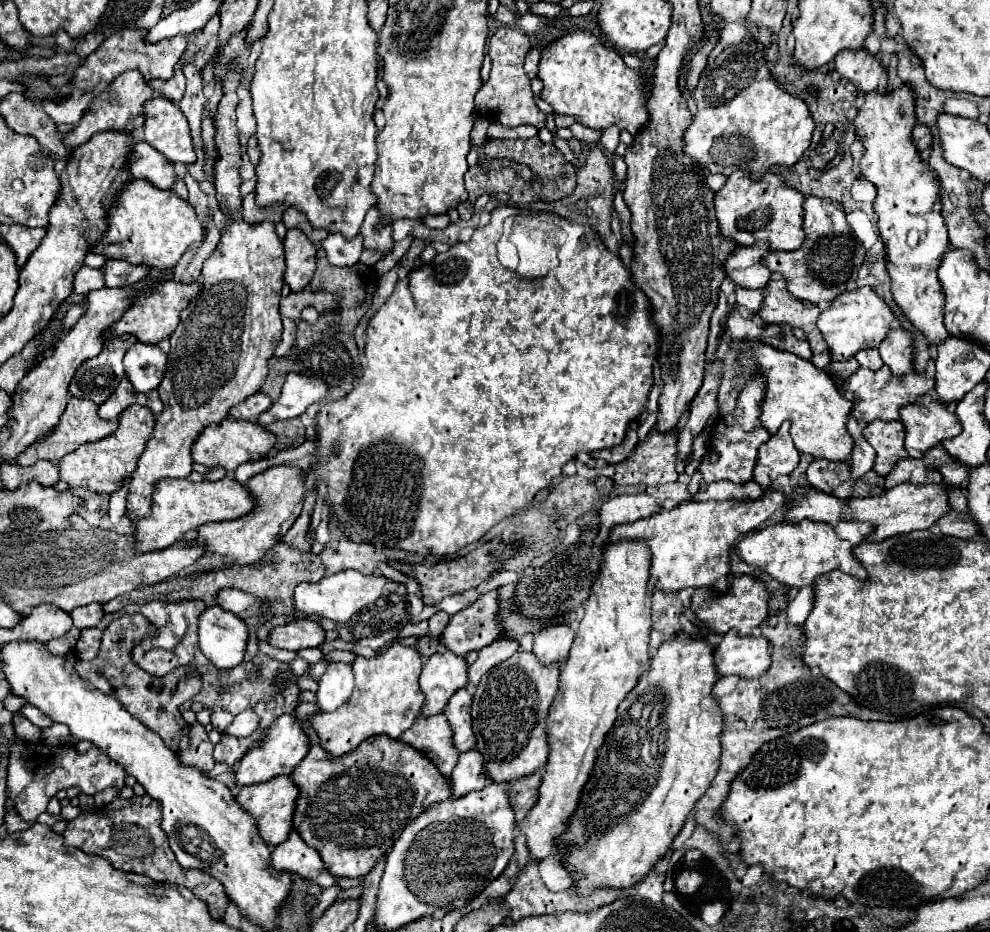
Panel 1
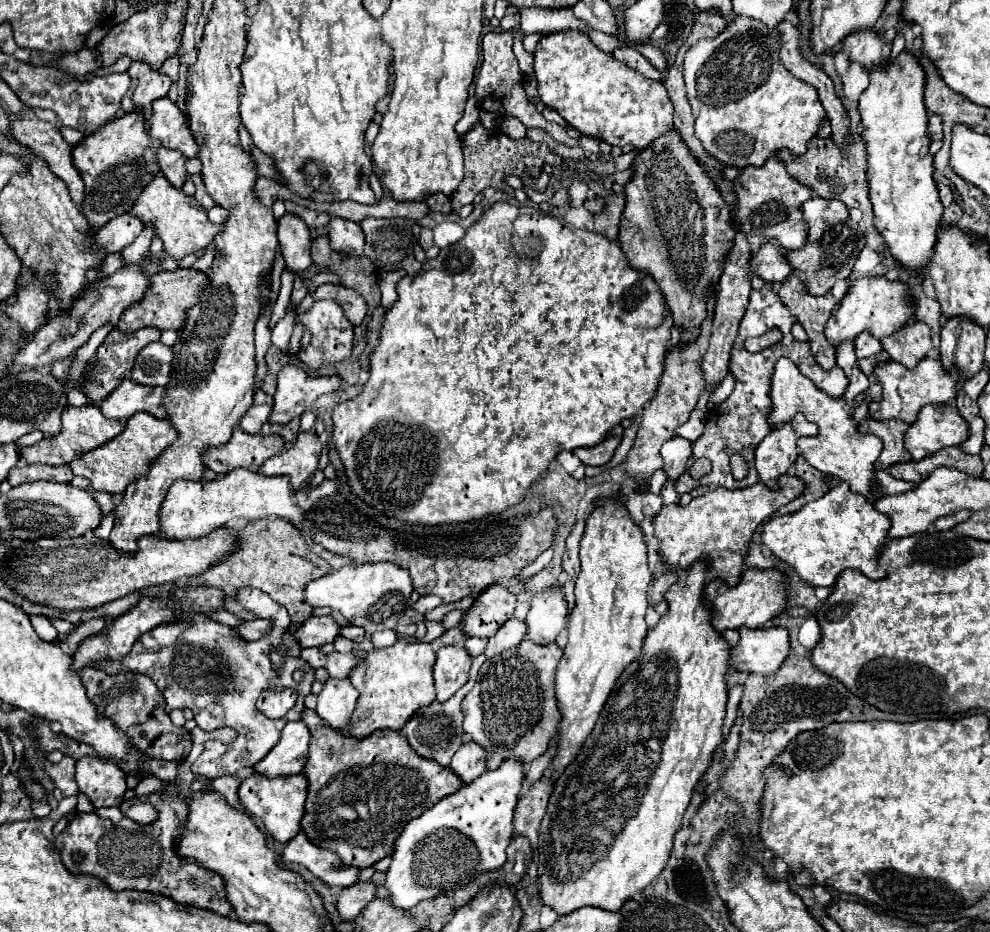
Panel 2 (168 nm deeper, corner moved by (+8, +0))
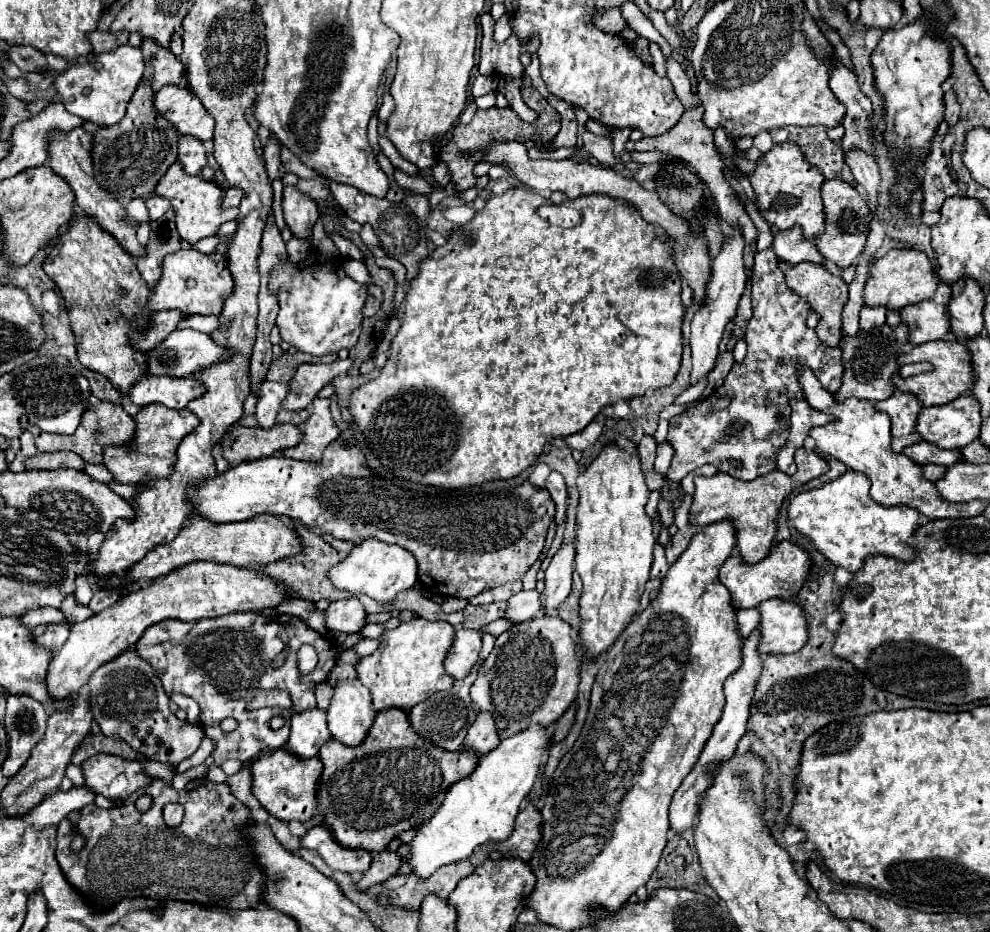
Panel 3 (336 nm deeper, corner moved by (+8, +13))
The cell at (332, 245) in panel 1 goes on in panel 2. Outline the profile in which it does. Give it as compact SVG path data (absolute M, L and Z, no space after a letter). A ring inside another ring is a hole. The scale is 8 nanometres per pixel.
M332 218L328 224L328 238L332 250L362 256L364 250L364 232L360 230L358 222L344 220L344 218Z

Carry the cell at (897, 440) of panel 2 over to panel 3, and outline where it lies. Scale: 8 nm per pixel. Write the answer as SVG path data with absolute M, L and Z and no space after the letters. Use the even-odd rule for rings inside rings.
M894 391L894 395L886 401L880 401L874 405L878 411L888 413L892 421L892 449L900 453L904 447L914 445L920 441L920 435L914 431L916 417L922 409L922 403L910 395Z

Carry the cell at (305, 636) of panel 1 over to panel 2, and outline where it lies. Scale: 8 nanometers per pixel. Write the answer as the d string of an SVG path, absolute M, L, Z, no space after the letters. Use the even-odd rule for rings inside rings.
M312 616L296 632L298 644L302 648L334 642L336 636L340 636L340 624L332 616Z

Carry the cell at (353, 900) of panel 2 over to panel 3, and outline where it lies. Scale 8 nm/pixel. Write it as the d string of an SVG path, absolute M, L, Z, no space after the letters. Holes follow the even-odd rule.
M382 851L382 853L374 855L374 861L372 861L370 869L358 879L356 889L358 889L358 891L368 891L368 889L380 885L380 883L386 881L388 877L396 875L398 867L400 867L400 857L398 857L396 853Z

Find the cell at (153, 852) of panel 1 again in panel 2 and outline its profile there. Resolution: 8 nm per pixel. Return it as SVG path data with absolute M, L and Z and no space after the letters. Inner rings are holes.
M146 794L132 800L124 800L120 812L134 804L150 802L158 808L158 820L148 826L140 826L128 816L124 816L118 824L112 824L98 814L76 814L66 830L56 836L56 848L62 856L64 866L72 874L90 874L102 880L112 890L140 890L140 892L154 892L172 898L178 904L188 904L204 910L212 910L222 916L232 914L232 904L226 898L226 886L220 874L198 866L192 860L182 858L176 852L176 840L180 840L186 820L188 820L188 804L182 798ZM72 852L80 852L84 856L82 864L72 862Z

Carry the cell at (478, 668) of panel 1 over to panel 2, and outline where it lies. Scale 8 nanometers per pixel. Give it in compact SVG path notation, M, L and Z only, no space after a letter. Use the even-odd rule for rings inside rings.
M510 618L508 622L504 622L498 632L488 640L486 646L486 658L492 658L496 654L500 654L506 648L512 648L516 644L522 642L522 638L526 636L526 622L518 620L518 618Z

